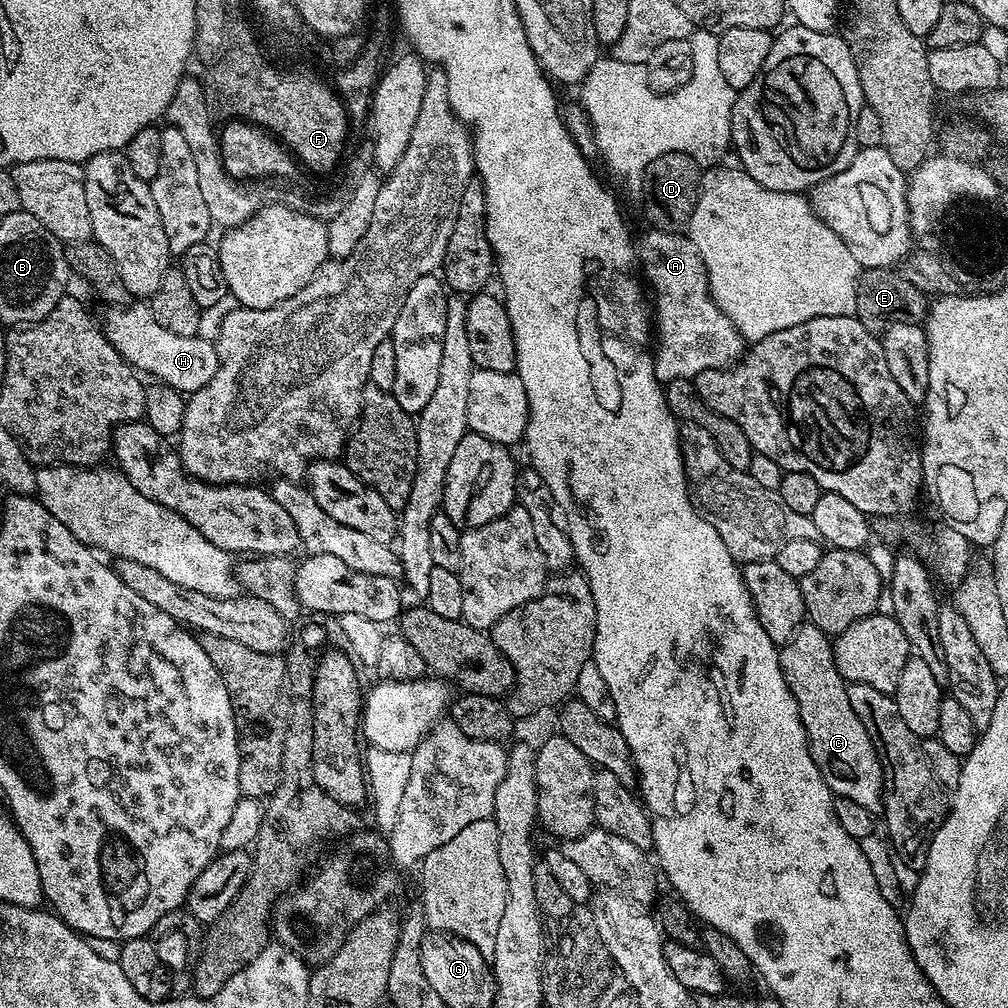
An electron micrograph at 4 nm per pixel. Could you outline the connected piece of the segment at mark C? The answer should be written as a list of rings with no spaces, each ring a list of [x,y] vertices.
[[[804,626],[779,649],[784,677],[800,711],[800,721],[808,735],[808,747],[828,788],[836,796],[850,798],[873,814],[884,811],[886,777],[866,726],[858,722],[850,706],[848,684],[838,670],[832,653],[833,641],[818,628]]]

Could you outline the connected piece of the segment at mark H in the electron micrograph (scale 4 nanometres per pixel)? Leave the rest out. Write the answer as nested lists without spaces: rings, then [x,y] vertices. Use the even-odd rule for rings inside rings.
[[[144,302],[112,306],[107,311],[102,319],[102,331],[133,369],[141,373],[149,372],[159,383],[169,384],[174,390],[185,394],[202,390],[214,378],[220,365],[220,355],[211,339],[203,340],[200,334],[183,336],[162,330],[162,326],[154,322],[151,307]]]

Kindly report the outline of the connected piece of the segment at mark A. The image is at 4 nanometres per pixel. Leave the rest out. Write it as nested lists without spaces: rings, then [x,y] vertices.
[[[648,230],[648,233],[644,236],[644,241],[641,242],[641,244],[638,244],[638,264],[639,267],[644,267],[644,276],[643,279],[646,281],[648,279],[648,284],[650,287],[652,287],[652,292],[654,295],[656,295],[656,312],[654,308],[654,332],[656,335],[656,332],[658,335],[660,335],[660,345],[657,346],[657,348],[654,348],[654,363],[656,365],[656,379],[661,382],[667,382],[669,380],[673,380],[674,378],[695,378],[698,374],[702,374],[706,370],[710,370],[711,368],[727,368],[733,364],[736,363],[737,360],[740,359],[742,353],[745,351],[746,348],[746,341],[743,336],[740,335],[740,331],[737,330],[736,327],[732,325],[730,322],[730,318],[726,318],[726,314],[722,311],[720,307],[717,306],[716,300],[714,297],[712,297],[712,292],[708,289],[708,275],[706,274],[706,266],[702,262],[702,258],[698,254],[698,250],[695,248],[695,246],[692,244],[691,240],[688,239],[687,235],[684,234],[677,234],[674,232],[661,232],[659,230]]]

